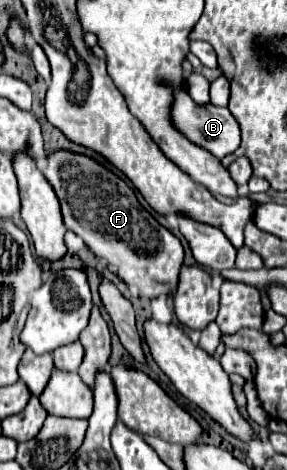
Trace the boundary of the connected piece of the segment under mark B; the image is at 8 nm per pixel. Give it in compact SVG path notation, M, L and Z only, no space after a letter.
M178 83L174 85L172 89L172 95L174 95L174 101L172 101L172 107L170 107L170 119L174 123L174 127L184 135L188 137L194 145L210 151L214 157L222 159L226 157L228 153L234 153L240 145L240 125L236 123L234 115L228 111L228 107L216 107L212 103L208 105L198 105L186 91L186 85L184 83Z

